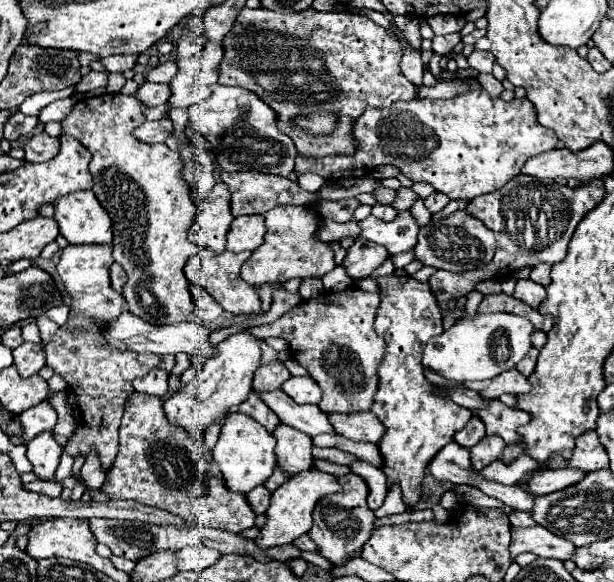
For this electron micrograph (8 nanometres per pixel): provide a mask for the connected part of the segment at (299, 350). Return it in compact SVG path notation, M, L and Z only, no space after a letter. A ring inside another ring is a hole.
M349 287L339 293L323 293L301 301L271 325L247 331L257 339L281 337L289 343L293 359L309 371L323 391L319 409L325 413L367 411L377 391L377 367L385 353L385 341L373 331L377 307L379 293Z

